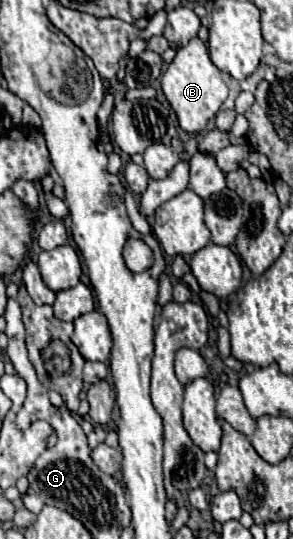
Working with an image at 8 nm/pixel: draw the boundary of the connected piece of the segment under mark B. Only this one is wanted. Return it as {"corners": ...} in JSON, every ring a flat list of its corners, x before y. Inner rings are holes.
{"corners":[[192,38,186,46,182,46,176,52,176,58,162,74,162,90,178,116,180,128,190,134,204,130,208,120,216,116,216,112,220,110,222,102,228,96,228,88,222,80,222,72,212,64,208,50,200,38]]}

